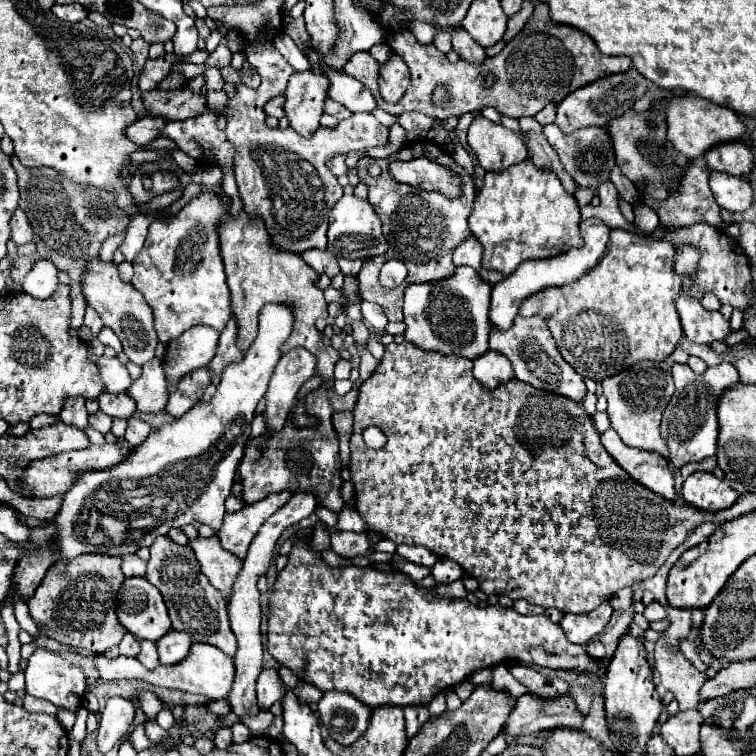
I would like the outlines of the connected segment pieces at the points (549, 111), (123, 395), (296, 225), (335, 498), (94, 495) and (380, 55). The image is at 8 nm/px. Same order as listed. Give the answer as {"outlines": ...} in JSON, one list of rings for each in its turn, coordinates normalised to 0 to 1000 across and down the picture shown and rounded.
{"outlines":[[[[725,138],[720,146],[714,146],[714,151],[709,151],[706,153],[717,167],[722,167],[722,164],[730,164],[733,161],[733,156],[735,156],[735,140],[733,138]]],[[[135,519],[130,532],[132,532],[132,542],[143,550],[172,553],[180,545],[180,532],[175,532],[175,524],[169,519],[159,519],[159,521]]],[[[336,58],[323,63],[325,79],[331,87],[344,98],[347,111],[341,119],[325,116],[312,111],[312,124],[302,130],[299,140],[294,146],[283,146],[286,151],[299,156],[299,183],[310,193],[310,225],[312,225],[312,241],[315,254],[323,267],[323,275],[333,286],[347,286],[349,296],[362,317],[365,325],[384,331],[384,333],[402,333],[407,328],[431,328],[431,304],[434,304],[434,278],[442,272],[442,267],[452,259],[452,246],[447,243],[444,233],[431,222],[431,209],[439,209],[444,204],[460,204],[468,198],[481,198],[484,193],[508,193],[513,190],[513,169],[505,167],[492,151],[468,151],[460,159],[452,159],[444,169],[421,169],[415,180],[397,183],[386,169],[354,169],[349,161],[349,138],[361,127],[376,124],[381,103],[392,95],[376,74],[365,66],[362,58]]],[[[429,513],[415,516],[405,524],[405,545],[423,556],[418,566],[389,566],[381,556],[376,569],[370,569],[370,574],[362,574],[347,598],[341,598],[344,579],[331,582],[325,603],[317,611],[317,646],[323,653],[323,664],[336,667],[352,659],[354,653],[381,648],[386,653],[410,651],[421,661],[421,669],[429,669],[444,680],[458,669],[458,664],[450,656],[455,635],[450,630],[452,616],[447,606],[447,574],[439,566],[439,537],[434,532]]],[[[352,402],[344,410],[344,437],[336,455],[328,460],[323,474],[312,481],[302,481],[291,511],[283,526],[275,534],[259,534],[249,548],[238,556],[228,556],[196,574],[196,579],[175,593],[175,601],[159,611],[159,616],[146,616],[143,622],[119,622],[106,624],[101,638],[90,651],[82,653],[79,675],[63,688],[56,698],[42,698],[37,717],[26,717],[29,733],[45,733],[53,725],[66,725],[74,730],[79,741],[95,741],[103,733],[143,733],[143,735],[164,735],[175,733],[183,725],[198,725],[209,709],[222,706],[225,698],[238,698],[254,688],[265,693],[275,693],[283,701],[291,701],[294,685],[299,680],[296,664],[304,656],[310,640],[310,624],[315,619],[317,606],[323,603],[323,587],[331,579],[331,561],[336,553],[336,542],[349,524],[360,489],[370,476],[370,458],[386,439],[386,410],[373,402]]],[[[511,56],[493,61],[489,66],[489,71],[492,71],[492,74],[501,85],[507,85],[508,82],[511,82],[511,79],[516,77],[519,70],[520,67]]]]}

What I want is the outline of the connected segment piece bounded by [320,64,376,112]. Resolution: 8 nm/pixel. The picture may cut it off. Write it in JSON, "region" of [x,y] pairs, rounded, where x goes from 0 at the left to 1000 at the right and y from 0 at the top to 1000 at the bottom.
{"region":[[[423,85],[426,98],[437,106],[434,127],[450,138],[455,138],[463,148],[492,148],[497,143],[497,132],[492,122],[471,103],[455,98],[455,95],[442,95],[434,93]]]}

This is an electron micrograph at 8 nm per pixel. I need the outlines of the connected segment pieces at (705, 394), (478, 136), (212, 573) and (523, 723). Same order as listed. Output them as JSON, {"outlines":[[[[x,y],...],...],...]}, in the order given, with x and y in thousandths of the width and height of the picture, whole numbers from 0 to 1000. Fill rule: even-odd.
{"outlines":[[[[952,479],[950,484],[934,487],[931,495],[918,495],[910,481],[892,481],[889,484],[894,519],[876,550],[876,577],[886,593],[886,614],[892,619],[902,619],[910,611],[926,611],[937,603],[947,601],[950,585],[950,553],[947,537],[952,532],[952,521],[966,516],[979,505],[974,495],[974,484],[966,479]]],[[[635,151],[619,169],[619,190],[640,225],[667,228],[669,222],[693,214],[698,206],[688,177],[664,164],[653,164]]],[[[286,709],[280,712],[257,712],[249,714],[249,722],[257,728],[259,741],[265,743],[267,759],[278,767],[278,772],[302,791],[307,786],[307,772],[312,767],[312,759],[317,757],[320,741],[302,733]]],[[[693,918],[685,923],[667,966],[675,974],[688,974],[728,966],[741,958],[767,963],[770,955],[772,947],[751,918],[738,923],[709,923],[706,918]]]]}

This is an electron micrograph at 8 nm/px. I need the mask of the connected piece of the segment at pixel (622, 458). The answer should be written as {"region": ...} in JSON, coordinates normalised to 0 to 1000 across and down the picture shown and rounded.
{"region":[[[804,566],[796,574],[796,587],[804,595],[804,601],[849,643],[862,648],[865,653],[873,653],[884,661],[894,659],[892,648],[892,630],[886,622],[886,614],[865,598],[844,595],[828,590],[812,566]]]}

